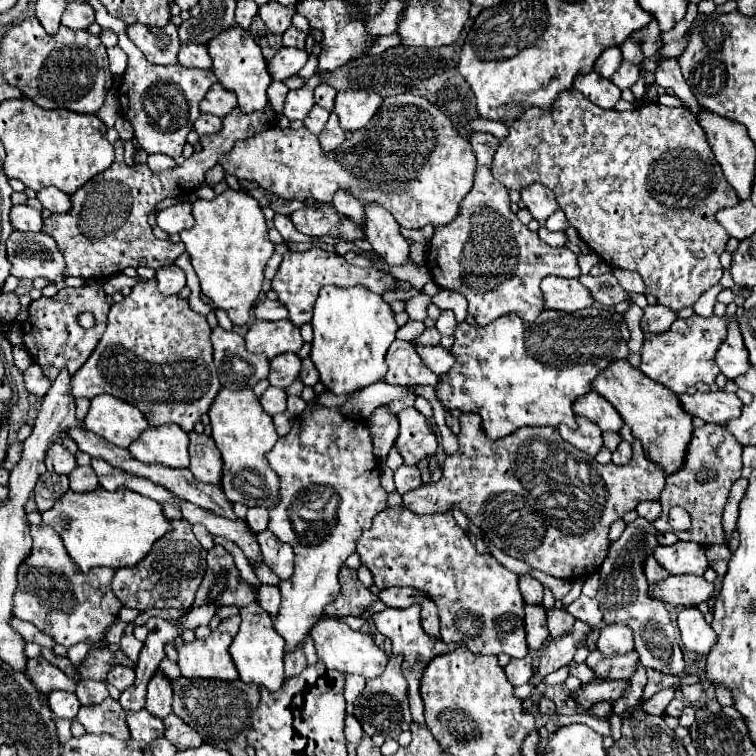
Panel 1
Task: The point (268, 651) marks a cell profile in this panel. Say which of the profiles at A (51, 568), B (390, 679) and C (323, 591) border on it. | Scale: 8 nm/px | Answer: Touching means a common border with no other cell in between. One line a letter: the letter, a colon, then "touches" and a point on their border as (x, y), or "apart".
A: apart
B: apart
C: touches (279, 634)

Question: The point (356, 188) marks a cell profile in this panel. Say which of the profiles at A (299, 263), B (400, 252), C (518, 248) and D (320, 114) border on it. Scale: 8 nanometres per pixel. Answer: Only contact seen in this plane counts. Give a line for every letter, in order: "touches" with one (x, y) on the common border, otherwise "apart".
A: apart
B: touches (385, 210)
C: touches (469, 189)
D: touches (309, 131)

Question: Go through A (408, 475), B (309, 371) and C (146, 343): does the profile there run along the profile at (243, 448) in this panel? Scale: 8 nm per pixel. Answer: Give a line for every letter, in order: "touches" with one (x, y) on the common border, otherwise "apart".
A: apart
B: apart
C: touches (213, 400)

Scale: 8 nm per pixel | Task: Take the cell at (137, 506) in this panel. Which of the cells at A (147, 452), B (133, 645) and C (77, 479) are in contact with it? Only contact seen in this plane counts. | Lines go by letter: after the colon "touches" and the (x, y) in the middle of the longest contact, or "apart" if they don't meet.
A: apart
B: apart
C: touches (83, 491)

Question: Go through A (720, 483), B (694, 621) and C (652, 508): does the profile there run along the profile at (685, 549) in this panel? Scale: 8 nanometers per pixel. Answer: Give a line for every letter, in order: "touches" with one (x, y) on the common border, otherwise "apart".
A: touches (693, 541)
B: apart
C: apart

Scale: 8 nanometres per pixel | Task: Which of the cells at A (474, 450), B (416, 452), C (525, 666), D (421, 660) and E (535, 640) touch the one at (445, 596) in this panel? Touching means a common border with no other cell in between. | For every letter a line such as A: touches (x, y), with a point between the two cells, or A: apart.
A: touches (424, 514)
B: apart
C: touches (520, 658)
D: touches (452, 643)
E: touches (525, 628)

